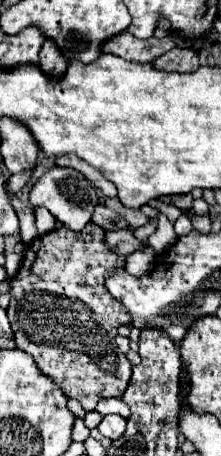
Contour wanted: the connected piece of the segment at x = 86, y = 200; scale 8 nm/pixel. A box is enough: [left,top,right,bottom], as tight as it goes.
[31,166,99,232]

